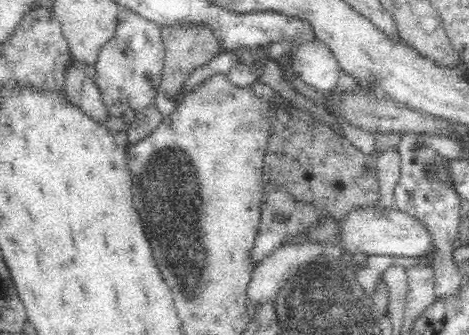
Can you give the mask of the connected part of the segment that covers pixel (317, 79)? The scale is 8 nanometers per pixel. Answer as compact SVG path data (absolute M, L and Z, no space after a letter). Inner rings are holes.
M317 38L301 42L291 51L291 70L307 86L313 86L322 93L336 88L341 70L333 51Z

